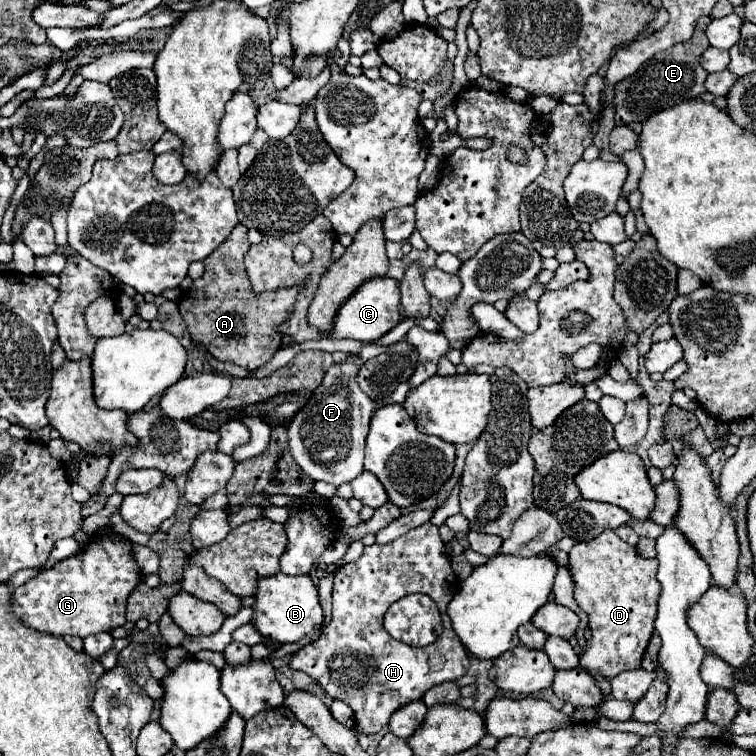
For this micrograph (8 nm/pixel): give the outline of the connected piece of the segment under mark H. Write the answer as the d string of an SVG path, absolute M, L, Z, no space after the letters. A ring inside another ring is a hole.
M426 523L418 529L412 529L410 533L402 535L400 539L386 543L386 545L372 545L364 549L364 555L354 561L354 563L346 563L344 567L340 567L334 573L334 589L332 589L332 619L328 623L328 627L324 629L322 637L306 647L302 647L300 651L296 651L292 655L294 665L290 661L290 667L304 671L306 675L310 675L332 699L340 699L346 705L352 707L354 711L354 733L360 735L372 735L382 731L392 713L396 709L400 709L402 705L410 703L410 701L418 701L424 697L426 689L444 683L444 681L456 681L458 677L466 675L468 671L468 653L466 649L462 649L462 643L458 641L458 637L452 633L452 625L450 625L450 617L446 615L446 605L450 603L450 599L456 593L458 587L458 577L454 575L452 567L450 567L450 557L446 555L446 543L440 539L438 527L432 523ZM412 593L424 593L430 595L432 601L436 603L436 607L440 609L442 615L442 623L444 623L444 631L442 635L426 645L426 647L412 647L406 645L394 637L390 637L382 625L382 619L388 611L388 607L404 597L404 595L412 595ZM430 663L440 663L438 669L434 669Z

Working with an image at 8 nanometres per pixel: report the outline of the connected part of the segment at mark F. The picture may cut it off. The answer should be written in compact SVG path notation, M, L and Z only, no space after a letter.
M362 343L360 353L348 357L346 361L334 363L326 371L322 385L312 393L310 401L288 423L290 453L302 471L314 481L326 481L338 487L342 483L350 483L364 471L364 441L370 429L374 405L358 387L356 375L368 359L387 350L387 346Z

